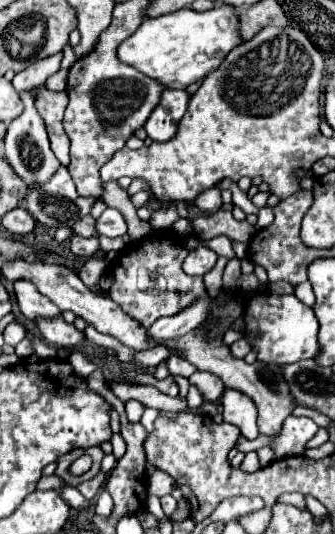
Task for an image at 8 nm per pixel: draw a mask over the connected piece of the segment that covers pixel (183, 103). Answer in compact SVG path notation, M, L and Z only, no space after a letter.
M165 90L157 108L143 126L147 130L147 136L157 142L167 142L177 132L177 122L187 112L187 104L187 90Z

